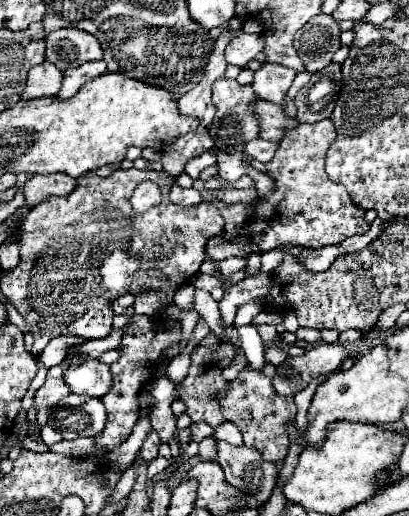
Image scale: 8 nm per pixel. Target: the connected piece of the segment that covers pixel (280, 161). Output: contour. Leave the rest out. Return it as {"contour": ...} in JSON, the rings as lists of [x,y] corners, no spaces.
{"contour":[[[324,119],[324,121],[314,123],[314,125],[298,125],[280,141],[280,147],[278,147],[274,159],[268,161],[264,165],[264,171],[262,171],[264,175],[274,179],[274,185],[276,185],[274,193],[256,201],[248,221],[242,225],[242,229],[234,241],[226,241],[224,235],[216,235],[216,237],[210,237],[206,243],[206,259],[214,261],[218,271],[224,277],[230,277],[232,273],[246,267],[246,259],[252,253],[262,255],[266,251],[286,247],[286,245],[290,245],[290,247],[326,247],[326,245],[340,243],[346,237],[362,235],[370,229],[370,223],[364,221],[366,211],[356,207],[352,203],[352,199],[348,199],[348,193],[344,191],[344,187],[340,187],[338,183],[332,183],[324,171],[326,151],[330,149],[334,139],[336,139],[336,129],[334,129],[330,119]]]}

